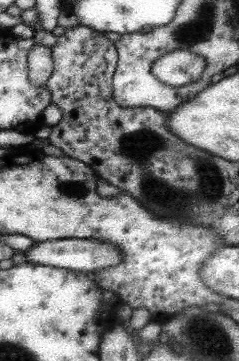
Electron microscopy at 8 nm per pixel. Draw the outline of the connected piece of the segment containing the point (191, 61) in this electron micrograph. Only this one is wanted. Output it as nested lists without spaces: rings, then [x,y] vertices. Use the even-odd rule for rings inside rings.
[[[183,49],[163,55],[154,63],[153,68],[155,76],[173,88],[197,82],[205,70],[206,57]]]

